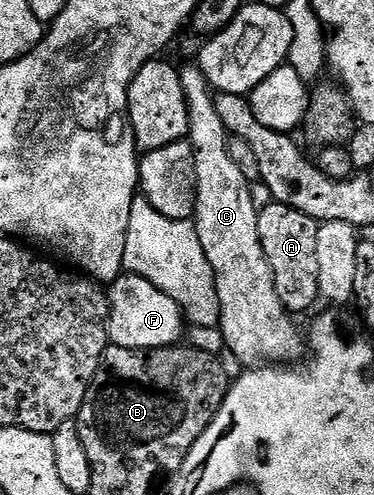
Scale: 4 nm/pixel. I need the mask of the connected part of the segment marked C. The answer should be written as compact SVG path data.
M199 66L183 68L180 71L182 89L188 102L188 139L194 149L194 165L196 166L196 213L194 222L198 241L202 241L202 249L212 266L216 278L216 292L220 302L219 334L224 334L224 343L232 350L232 355L244 365L292 365L303 360L306 355L306 339L300 336L295 327L293 316L278 301L278 293L274 285L274 273L266 261L266 253L262 249L262 241L258 237L258 202L252 196L250 181L242 177L238 165L230 158L228 148L229 133L226 125L222 125L222 117L218 117L213 88Z

